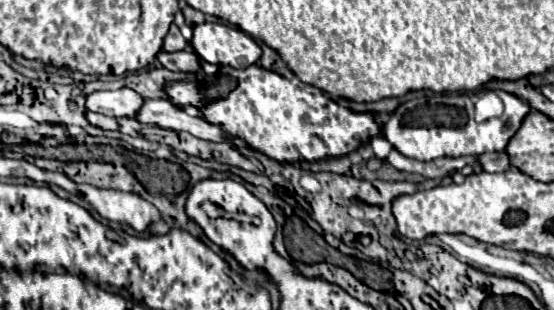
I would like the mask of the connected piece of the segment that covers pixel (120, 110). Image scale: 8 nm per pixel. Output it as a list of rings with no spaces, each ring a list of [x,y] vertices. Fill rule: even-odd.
[[[120,88],[114,92],[92,92],[86,94],[86,108],[104,116],[128,116],[132,118],[140,108],[142,96],[130,88]]]

